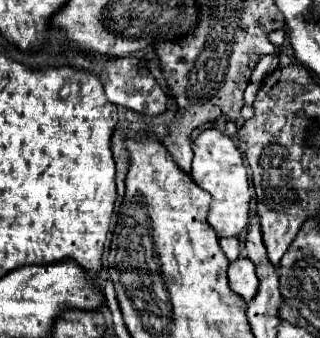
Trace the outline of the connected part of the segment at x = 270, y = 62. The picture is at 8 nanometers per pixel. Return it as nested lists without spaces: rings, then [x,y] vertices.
[[[279,53],[269,54],[262,57],[258,62],[252,75],[250,77],[250,82],[260,83],[265,77],[277,69],[280,65]]]

